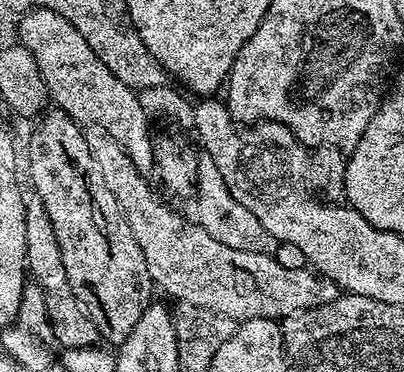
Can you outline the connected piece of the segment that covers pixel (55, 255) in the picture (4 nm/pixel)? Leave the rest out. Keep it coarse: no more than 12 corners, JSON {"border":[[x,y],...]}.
{"border":[[29,198],[26,261],[61,348],[97,342],[70,289],[42,201]]}

